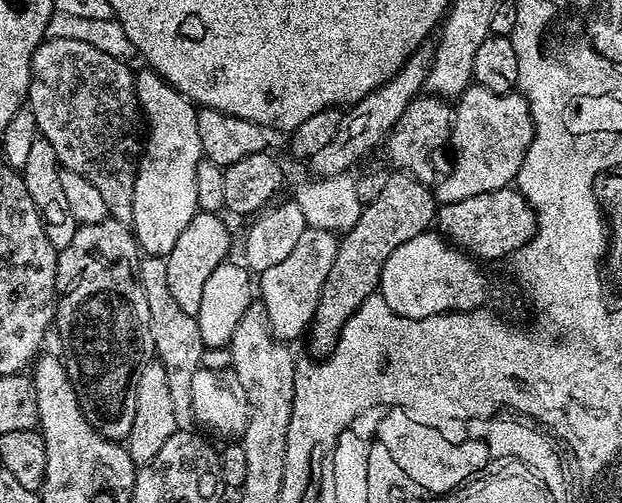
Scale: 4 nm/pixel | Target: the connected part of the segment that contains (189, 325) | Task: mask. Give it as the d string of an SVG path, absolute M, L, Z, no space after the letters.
M162 256L142 257L145 266L139 266L139 281L145 290L145 302L149 302L149 330L153 334L155 356L165 366L169 377L169 391L173 401L173 414L177 417L177 429L187 430L196 423L193 414L193 376L201 367L204 352L201 330L194 316L190 316L177 306L168 287L166 259Z

